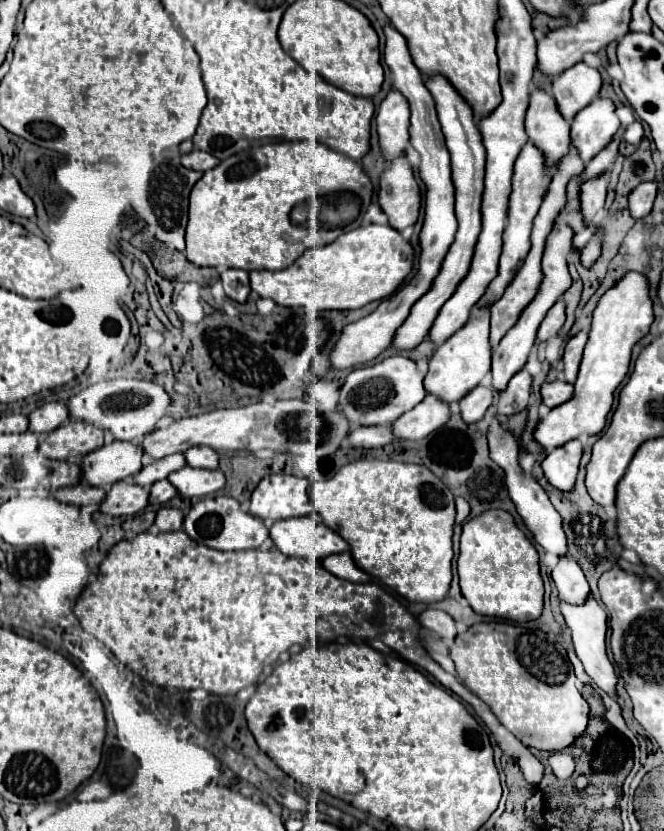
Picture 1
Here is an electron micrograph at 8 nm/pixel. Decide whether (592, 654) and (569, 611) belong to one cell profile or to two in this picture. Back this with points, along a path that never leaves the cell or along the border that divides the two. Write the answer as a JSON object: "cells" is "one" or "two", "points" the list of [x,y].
{"cells":"one","points":[[585,633]]}

